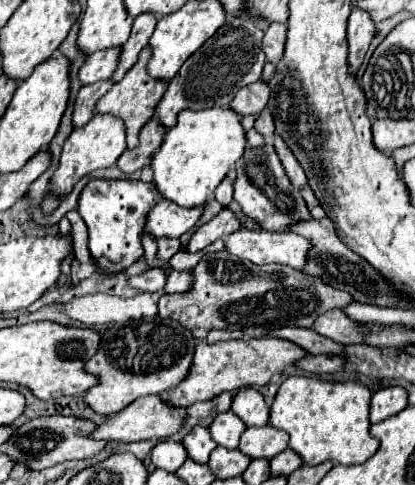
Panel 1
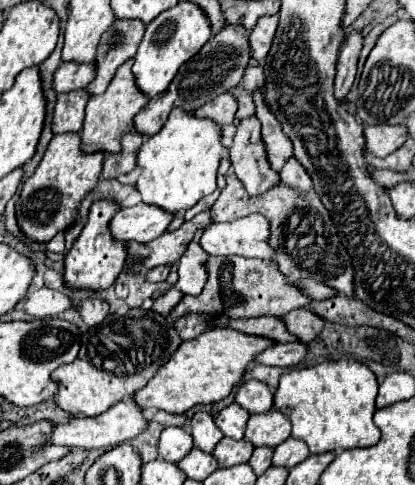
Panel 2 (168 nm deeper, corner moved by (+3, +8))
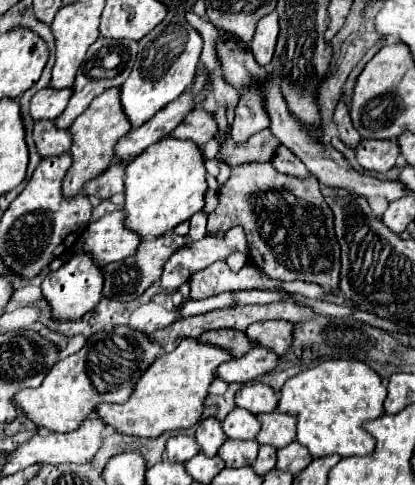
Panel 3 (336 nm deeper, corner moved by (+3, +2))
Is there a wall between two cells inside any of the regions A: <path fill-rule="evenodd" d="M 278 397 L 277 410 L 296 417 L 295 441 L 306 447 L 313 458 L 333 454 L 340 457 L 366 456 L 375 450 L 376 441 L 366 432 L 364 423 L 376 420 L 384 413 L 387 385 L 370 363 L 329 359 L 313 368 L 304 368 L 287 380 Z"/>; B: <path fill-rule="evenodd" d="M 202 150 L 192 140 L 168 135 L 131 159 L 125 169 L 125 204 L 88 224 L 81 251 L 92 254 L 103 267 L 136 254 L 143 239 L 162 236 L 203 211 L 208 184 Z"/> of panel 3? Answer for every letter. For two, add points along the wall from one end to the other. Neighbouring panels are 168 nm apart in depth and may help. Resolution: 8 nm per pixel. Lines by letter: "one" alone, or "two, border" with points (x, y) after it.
A: one
B: two, border (122, 207), (125, 214), (125, 223), (142, 239)

